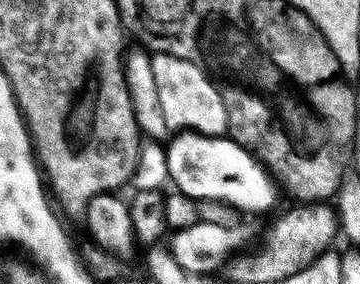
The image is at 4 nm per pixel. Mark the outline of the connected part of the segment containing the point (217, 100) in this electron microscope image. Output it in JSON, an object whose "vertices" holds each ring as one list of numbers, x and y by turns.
{"vertices":[[155,56,152,71,156,75,156,91,160,91,160,107,164,107,164,119,168,119,171,131,189,131,219,139,230,133,231,110,226,108,226,97,218,94,206,70,184,59]]}

